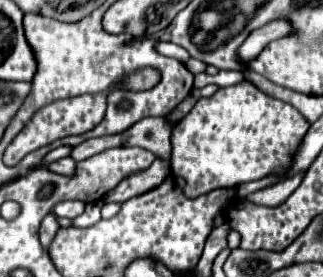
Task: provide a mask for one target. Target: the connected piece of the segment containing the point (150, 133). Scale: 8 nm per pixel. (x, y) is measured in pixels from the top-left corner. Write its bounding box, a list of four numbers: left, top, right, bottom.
[72,118,174,162]

